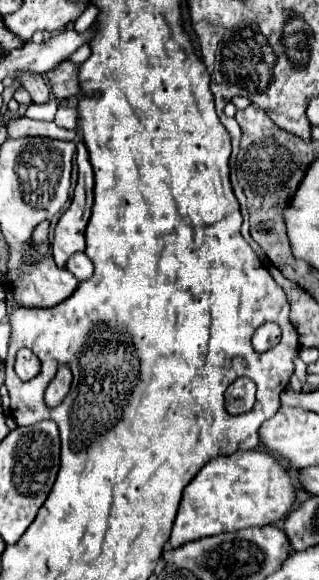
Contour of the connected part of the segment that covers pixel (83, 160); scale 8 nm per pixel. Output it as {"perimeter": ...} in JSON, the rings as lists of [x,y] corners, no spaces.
{"perimeter":[[[77,140],[77,166],[79,180],[73,192],[73,202],[59,218],[51,244],[53,260],[59,268],[65,268],[73,252],[85,250],[85,226],[89,222],[93,206],[93,166],[89,162],[89,154],[83,140]]]}

